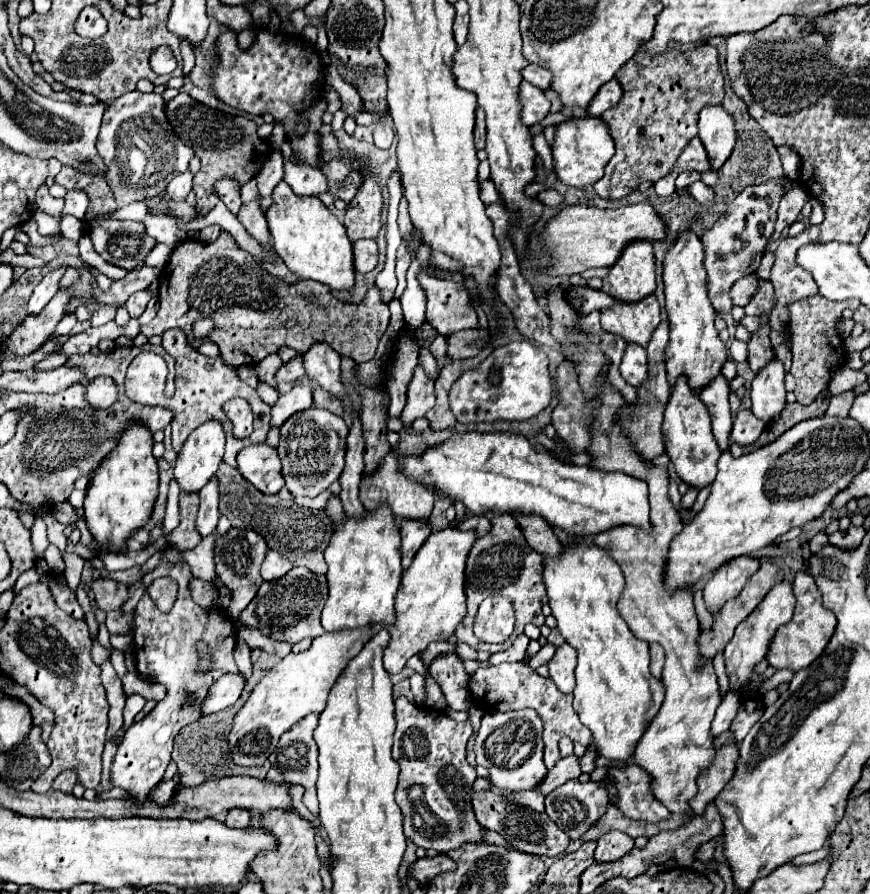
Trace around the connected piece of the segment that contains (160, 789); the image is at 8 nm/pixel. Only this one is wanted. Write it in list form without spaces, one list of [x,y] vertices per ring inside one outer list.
[[[176,774],[172,780],[164,780],[158,786],[152,788],[152,792],[148,794],[148,800],[158,804],[158,806],[168,806],[172,802],[172,798],[176,796],[176,790],[180,788],[180,774]]]

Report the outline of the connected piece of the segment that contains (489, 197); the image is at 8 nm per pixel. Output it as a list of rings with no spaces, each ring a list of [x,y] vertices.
[[[491,179],[483,181],[481,184],[480,198],[484,204],[488,205],[494,202],[502,203],[498,191],[496,190],[494,183]]]

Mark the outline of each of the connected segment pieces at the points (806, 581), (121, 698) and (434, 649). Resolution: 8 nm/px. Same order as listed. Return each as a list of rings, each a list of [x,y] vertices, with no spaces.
[[[806,572],[796,574],[794,596],[798,600],[796,610],[794,610],[794,618],[776,630],[776,636],[772,638],[772,644],[768,646],[766,660],[776,670],[788,668],[792,672],[798,672],[802,668],[808,668],[824,652],[824,648],[830,642],[834,628],[836,628],[836,616],[832,610],[824,608],[820,590],[816,588],[816,582],[812,580],[810,574],[806,574]]]
[[[110,657],[100,666],[101,681],[110,704],[108,713],[109,726],[106,733],[106,742],[110,740],[123,725],[123,710],[126,694],[122,688],[121,679],[117,676]]]
[[[432,642],[432,644],[424,650],[424,664],[428,666],[434,656],[444,654],[444,652],[454,652],[454,650],[456,650],[454,642]]]

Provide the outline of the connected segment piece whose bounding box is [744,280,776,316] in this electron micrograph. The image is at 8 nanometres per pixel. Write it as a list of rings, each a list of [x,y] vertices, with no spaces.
[[[760,280],[760,294],[756,294],[750,304],[744,308],[748,316],[760,316],[760,314],[768,314],[772,312],[772,304],[776,304],[776,298],[774,298],[774,288],[770,282],[764,282]]]

